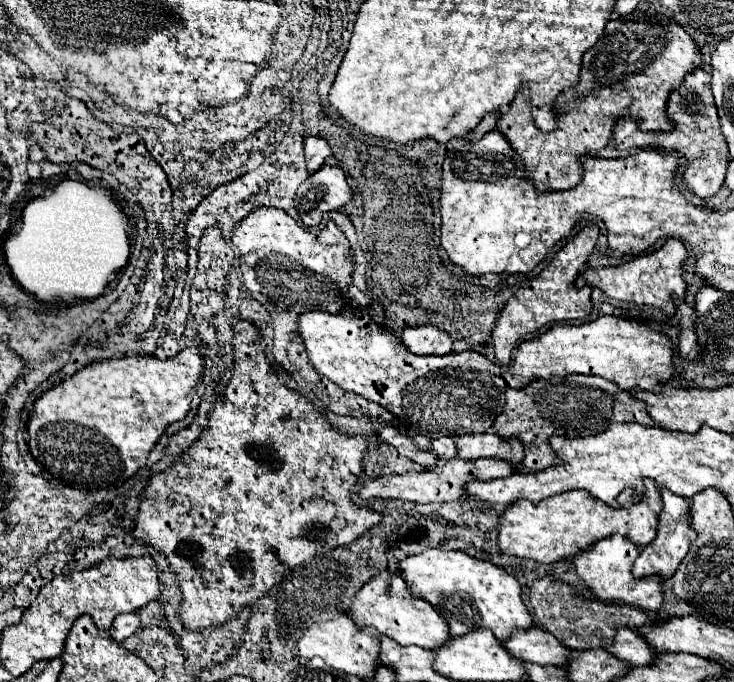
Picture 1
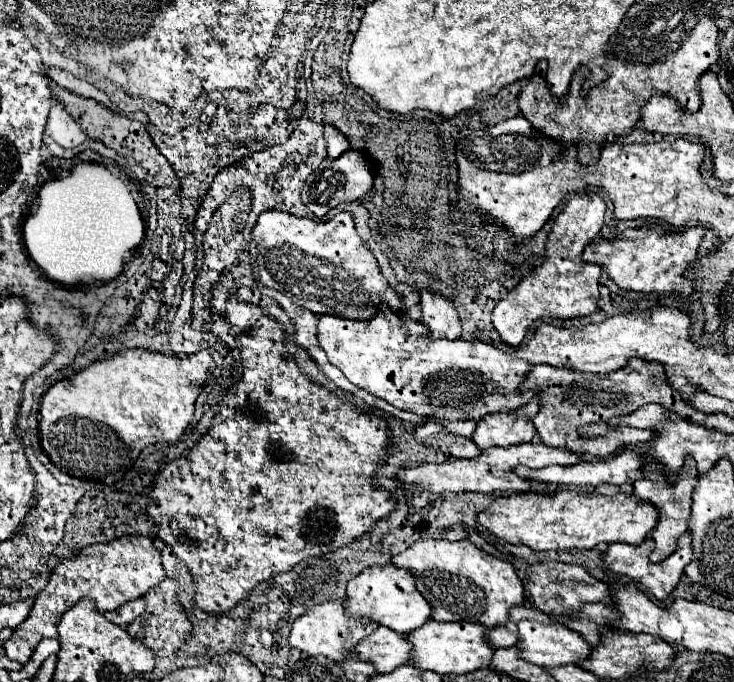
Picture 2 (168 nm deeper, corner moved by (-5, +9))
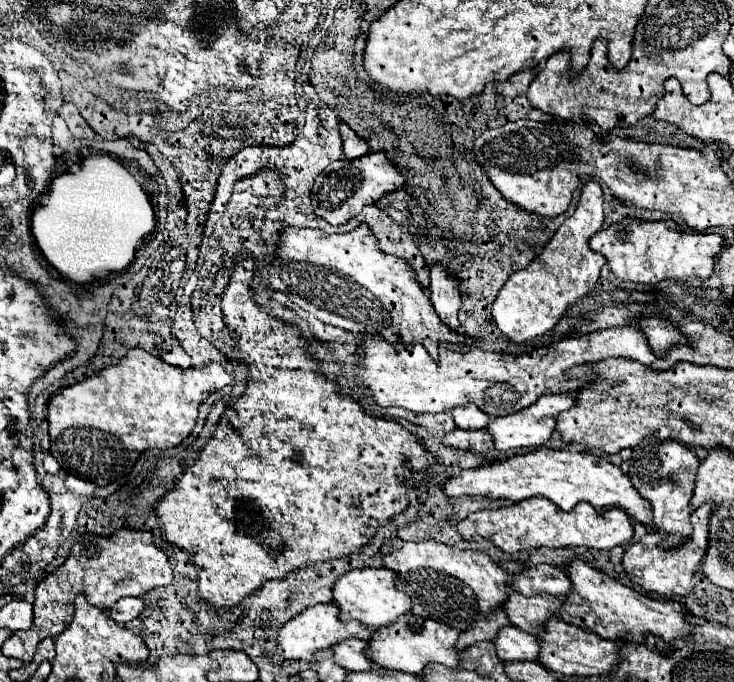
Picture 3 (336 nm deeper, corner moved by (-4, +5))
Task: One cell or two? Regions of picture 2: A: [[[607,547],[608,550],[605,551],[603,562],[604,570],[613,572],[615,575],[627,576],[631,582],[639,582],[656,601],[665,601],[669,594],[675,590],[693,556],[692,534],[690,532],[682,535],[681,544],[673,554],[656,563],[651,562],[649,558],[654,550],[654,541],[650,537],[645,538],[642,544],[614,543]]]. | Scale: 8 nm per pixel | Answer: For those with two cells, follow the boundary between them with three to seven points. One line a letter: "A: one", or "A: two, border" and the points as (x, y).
A: one

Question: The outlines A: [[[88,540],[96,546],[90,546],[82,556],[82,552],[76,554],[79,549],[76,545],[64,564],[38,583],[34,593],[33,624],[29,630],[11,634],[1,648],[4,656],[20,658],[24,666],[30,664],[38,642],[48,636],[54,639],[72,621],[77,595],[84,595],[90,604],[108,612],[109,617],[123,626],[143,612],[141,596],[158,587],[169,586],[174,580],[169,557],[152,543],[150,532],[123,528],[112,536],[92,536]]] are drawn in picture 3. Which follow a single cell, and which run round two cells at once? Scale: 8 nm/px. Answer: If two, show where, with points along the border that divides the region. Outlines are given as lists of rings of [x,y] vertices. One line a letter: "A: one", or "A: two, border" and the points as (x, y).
A: two, border (140, 597), (122, 597), (108, 611)

